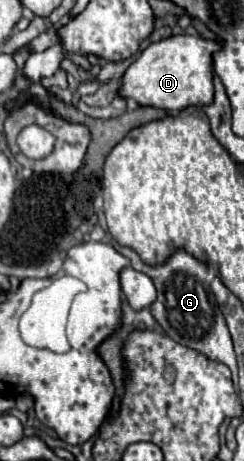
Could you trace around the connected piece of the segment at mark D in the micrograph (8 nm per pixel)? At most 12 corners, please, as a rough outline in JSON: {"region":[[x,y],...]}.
{"region":[[196,35],[148,45],[118,95],[168,113],[214,97],[212,53]]}

